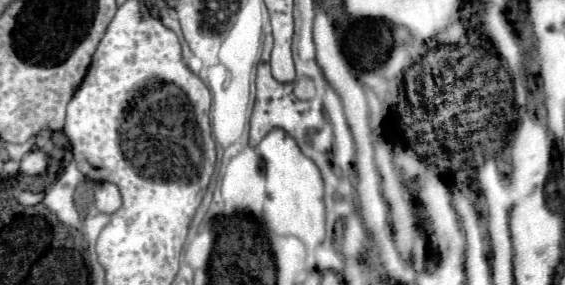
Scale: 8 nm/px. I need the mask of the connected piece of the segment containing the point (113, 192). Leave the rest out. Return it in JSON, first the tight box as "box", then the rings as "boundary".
{"box":[95,182,121,214],"boundary":[[[101,182],[95,190],[95,206],[103,214],[113,214],[121,206],[121,194],[119,188],[111,182]]]}

